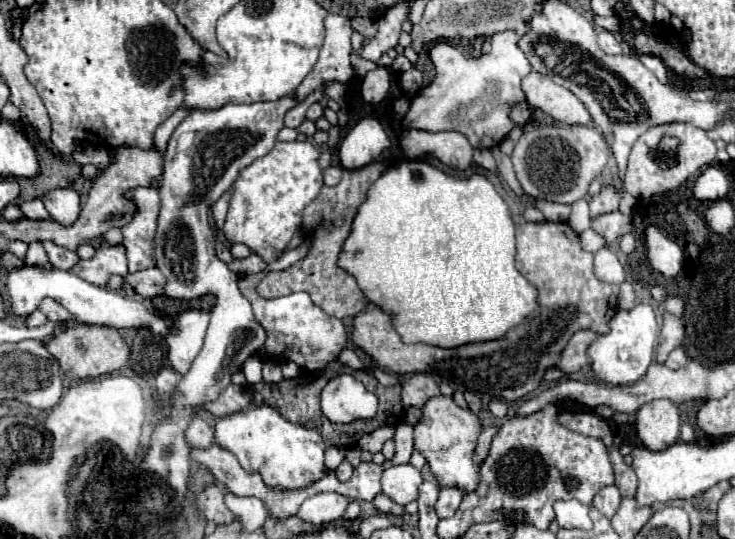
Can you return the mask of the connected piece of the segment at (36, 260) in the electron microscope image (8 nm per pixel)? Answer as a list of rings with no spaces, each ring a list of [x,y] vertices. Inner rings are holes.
[[[31,242],[29,244],[29,250],[27,250],[27,256],[25,256],[27,264],[43,264],[43,266],[49,266],[49,260],[47,260],[47,254],[45,254],[45,248],[41,242]]]

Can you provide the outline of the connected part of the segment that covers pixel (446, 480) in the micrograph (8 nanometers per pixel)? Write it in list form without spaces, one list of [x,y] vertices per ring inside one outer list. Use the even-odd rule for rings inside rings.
[[[435,396],[421,408],[421,418],[415,424],[415,450],[425,456],[439,486],[457,486],[467,494],[473,492],[479,482],[479,466],[473,462],[473,450],[479,434],[481,420],[477,414],[459,408],[453,398]]]

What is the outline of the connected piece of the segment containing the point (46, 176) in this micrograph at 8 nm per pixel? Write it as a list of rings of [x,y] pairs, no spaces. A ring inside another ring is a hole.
[[[39,142],[37,154],[39,154],[39,162],[41,162],[41,174],[31,180],[19,178],[19,184],[21,184],[19,202],[41,198],[43,194],[51,192],[53,188],[65,188],[65,186],[73,184],[77,178],[81,178],[83,166],[77,164],[71,156],[63,156],[63,154],[55,152],[45,142]]]

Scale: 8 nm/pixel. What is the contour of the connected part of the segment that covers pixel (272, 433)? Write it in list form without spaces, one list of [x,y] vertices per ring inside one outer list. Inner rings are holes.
[[[267,404],[249,406],[247,410],[239,410],[225,418],[219,418],[215,424],[215,442],[221,448],[227,448],[227,452],[231,452],[233,456],[237,456],[239,464],[243,464],[247,472],[263,476],[263,482],[273,488],[309,488],[311,484],[319,482],[327,472],[323,464],[325,444],[319,432],[285,420],[277,408]]]

